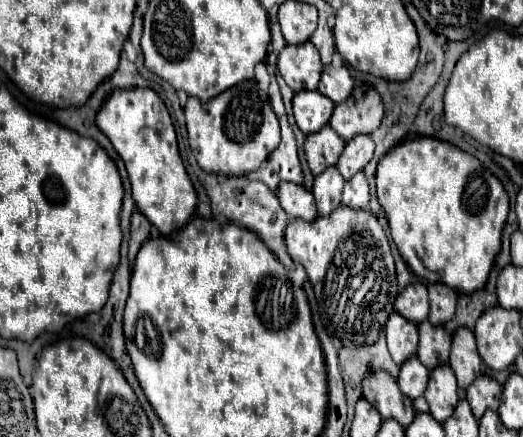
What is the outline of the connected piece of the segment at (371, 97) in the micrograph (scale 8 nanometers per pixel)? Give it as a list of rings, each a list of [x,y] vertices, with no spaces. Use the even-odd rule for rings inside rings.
[[[356,83],[354,91],[350,93],[350,97],[342,103],[338,103],[334,107],[334,113],[330,117],[330,127],[344,139],[344,141],[350,141],[354,135],[360,135],[360,133],[372,133],[380,121],[384,117],[384,103],[380,103],[380,93],[368,85],[368,83]]]

